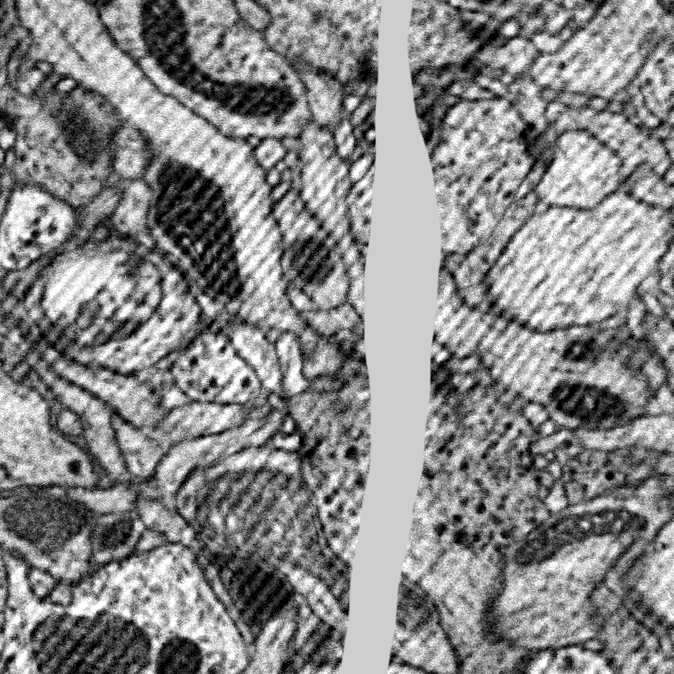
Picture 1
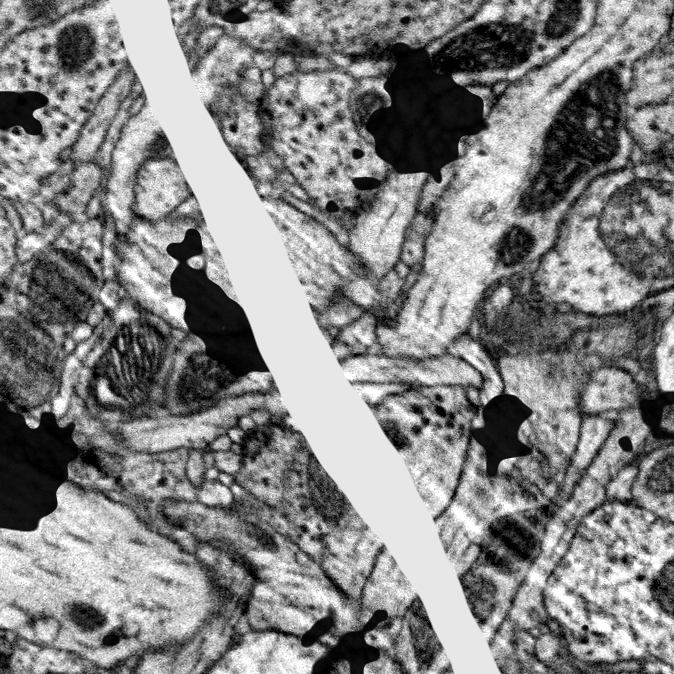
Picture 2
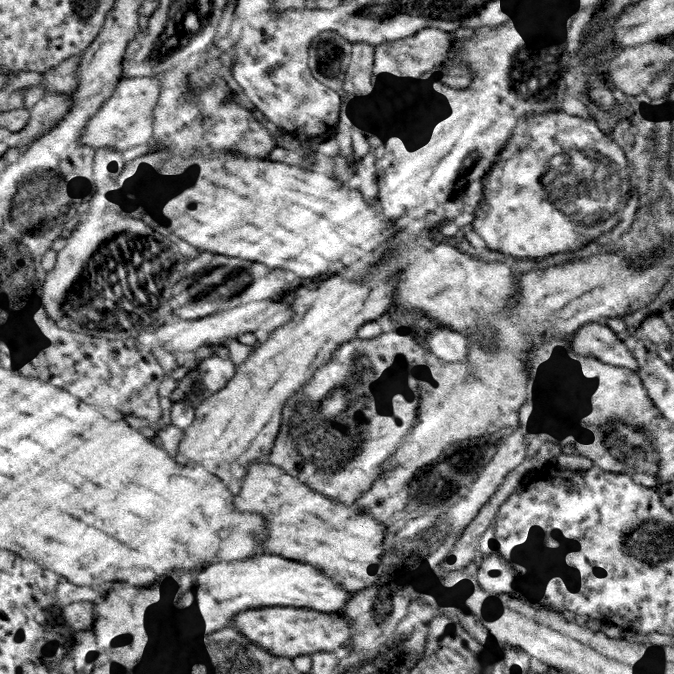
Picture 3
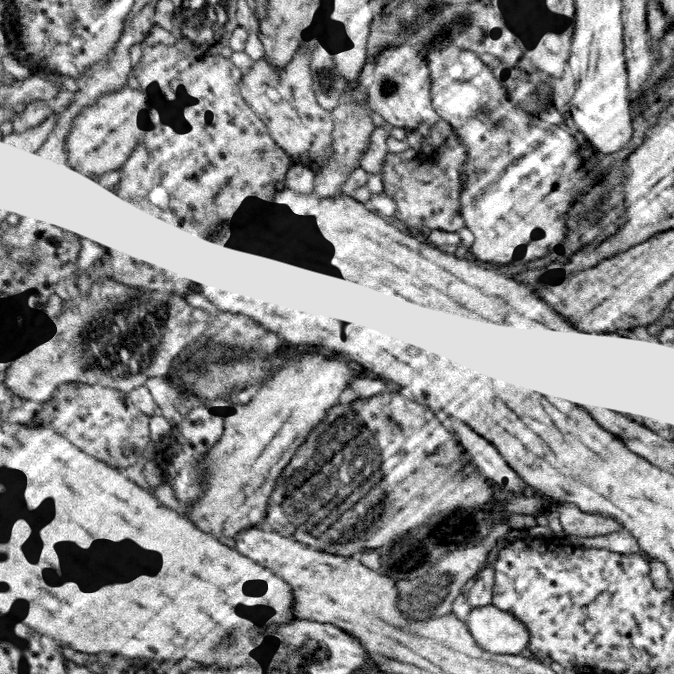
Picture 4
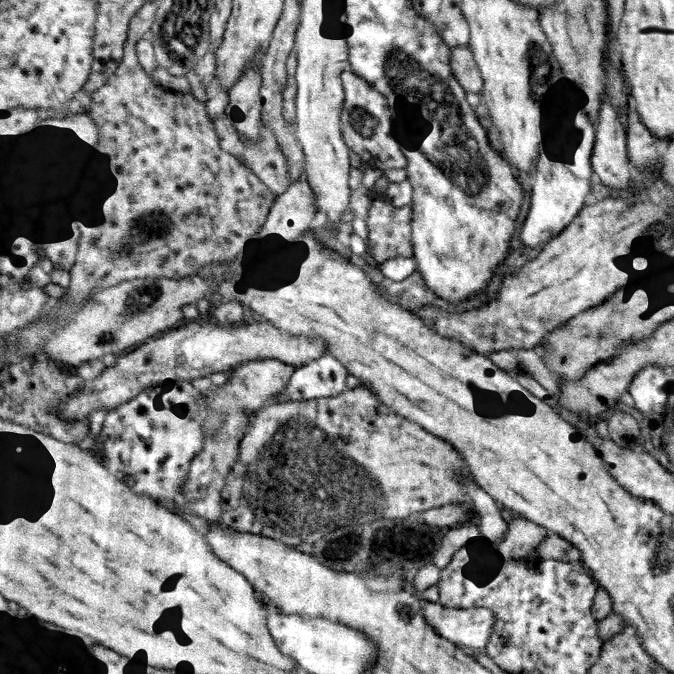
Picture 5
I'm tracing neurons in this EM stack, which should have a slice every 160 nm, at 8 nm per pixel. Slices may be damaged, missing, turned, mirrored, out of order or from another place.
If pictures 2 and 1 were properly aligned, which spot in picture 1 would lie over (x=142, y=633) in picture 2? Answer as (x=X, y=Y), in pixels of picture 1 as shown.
(x=655, y=635)

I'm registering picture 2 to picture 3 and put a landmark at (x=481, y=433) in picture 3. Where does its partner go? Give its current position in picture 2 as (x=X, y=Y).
(x=538, y=488)

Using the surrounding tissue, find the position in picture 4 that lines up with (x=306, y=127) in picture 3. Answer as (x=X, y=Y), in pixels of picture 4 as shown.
(x=306, y=148)

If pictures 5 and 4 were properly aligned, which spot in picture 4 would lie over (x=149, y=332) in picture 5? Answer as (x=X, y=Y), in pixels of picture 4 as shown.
(x=189, y=354)

